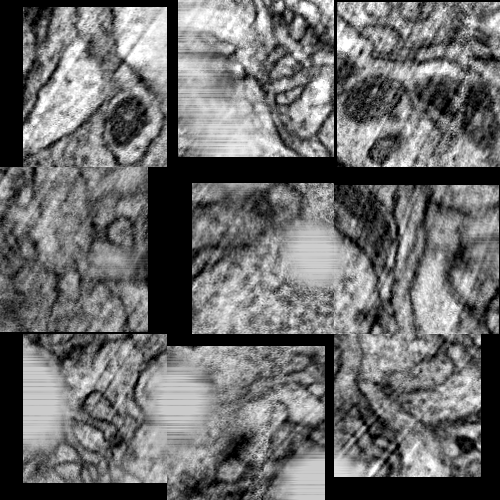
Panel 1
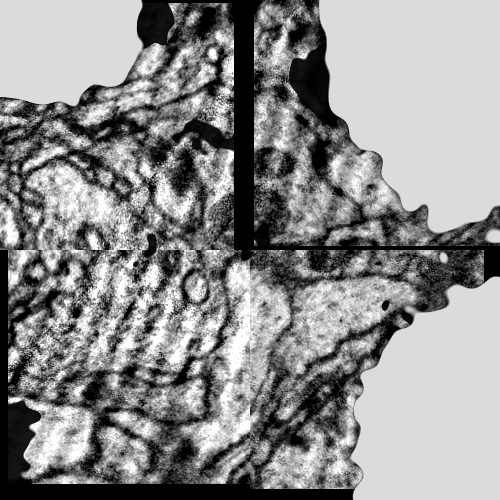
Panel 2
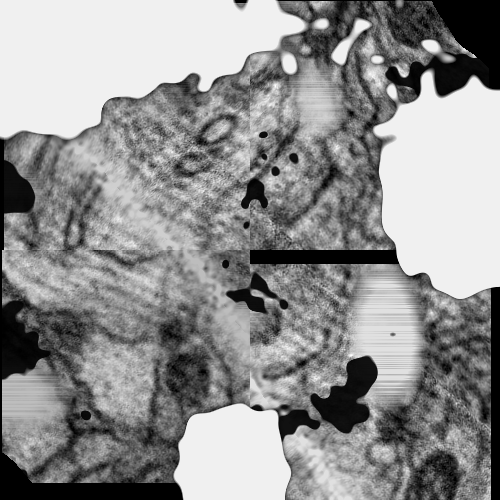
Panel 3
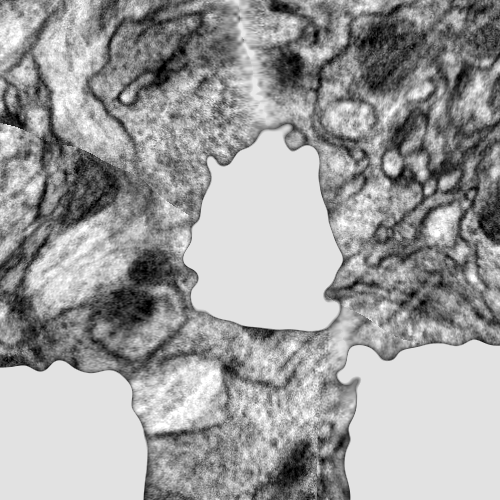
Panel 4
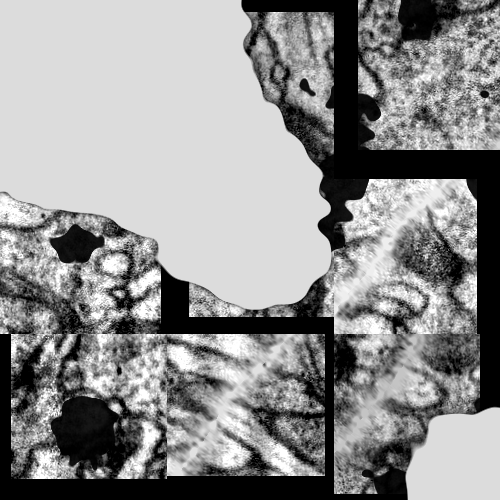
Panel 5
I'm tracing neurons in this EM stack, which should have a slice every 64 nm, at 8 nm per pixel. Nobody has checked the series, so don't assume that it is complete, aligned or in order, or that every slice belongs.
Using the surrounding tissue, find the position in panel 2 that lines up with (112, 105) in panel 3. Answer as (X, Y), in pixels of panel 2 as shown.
(82, 351)

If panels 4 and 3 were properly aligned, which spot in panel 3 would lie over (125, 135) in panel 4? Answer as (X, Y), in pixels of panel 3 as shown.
(94, 251)

